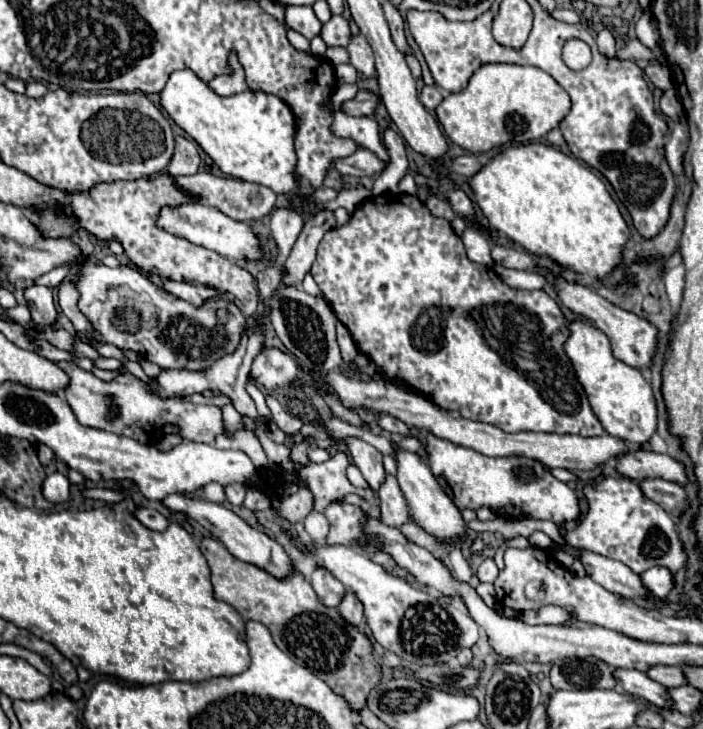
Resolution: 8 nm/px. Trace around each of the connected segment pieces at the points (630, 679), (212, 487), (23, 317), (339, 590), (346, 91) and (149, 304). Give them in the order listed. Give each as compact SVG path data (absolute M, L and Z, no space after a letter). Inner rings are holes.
M613 670L615 680L619 680L619 684L623 686L623 690L631 696L639 696L647 702L653 702L657 706L669 706L671 708L671 700L667 696L667 688L661 686L659 682L651 680L645 672L639 670Z
M207 484L207 486L203 486L203 498L211 500L211 502L223 502L225 490L221 484Z
M21 304L21 306L17 306L17 308L7 310L7 316L9 316L9 318L13 318L15 322L19 322L21 326L25 326L25 324L31 320L31 312L29 312L29 308L27 308L25 304Z
M315 568L315 572L311 574L311 586L319 602L327 608L337 608L345 598L345 586L323 568Z
M339 84L331 96L334 111L340 110L343 102L353 100L357 96L357 92L359 92L359 84Z
M83 262L77 286L81 292L79 310L87 316L87 320L91 320L91 328L95 328L95 336L99 336L99 340L105 344L115 344L121 350L133 350L163 370L203 370L221 358L223 352L235 352L239 338L243 336L245 318L231 302L209 302L203 308L195 308L193 304L187 304L185 300L179 300L167 290L155 286L129 266L107 268L103 264ZM125 306L135 308L143 316L137 334L121 332L111 322L113 314ZM221 308L229 310L229 316L223 322L217 316L217 310Z

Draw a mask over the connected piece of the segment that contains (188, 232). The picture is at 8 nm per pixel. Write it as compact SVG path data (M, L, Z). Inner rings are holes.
M183 202L175 208L167 206L161 208L159 216L157 216L157 226L161 230L167 230L175 236L183 236L185 240L215 250L221 256L227 256L229 260L239 260L239 258L249 258L249 260L261 260L261 252L259 252L259 240L255 238L255 234L251 232L249 224L233 220L229 216L225 216L223 212L219 212L217 208L205 206L201 202Z

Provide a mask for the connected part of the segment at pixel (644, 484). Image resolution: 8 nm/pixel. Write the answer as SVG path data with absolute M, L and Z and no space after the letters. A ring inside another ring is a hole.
M647 478L639 482L641 492L657 502L661 508L671 512L673 516L679 516L687 508L687 496L683 488L675 482L669 480L659 480L659 478Z

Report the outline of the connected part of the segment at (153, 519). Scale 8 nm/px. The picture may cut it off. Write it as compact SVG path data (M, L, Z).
M137 508L135 512L135 518L147 526L149 530L155 530L155 532L165 532L167 526L169 526L169 518L157 510L149 510L149 508Z

